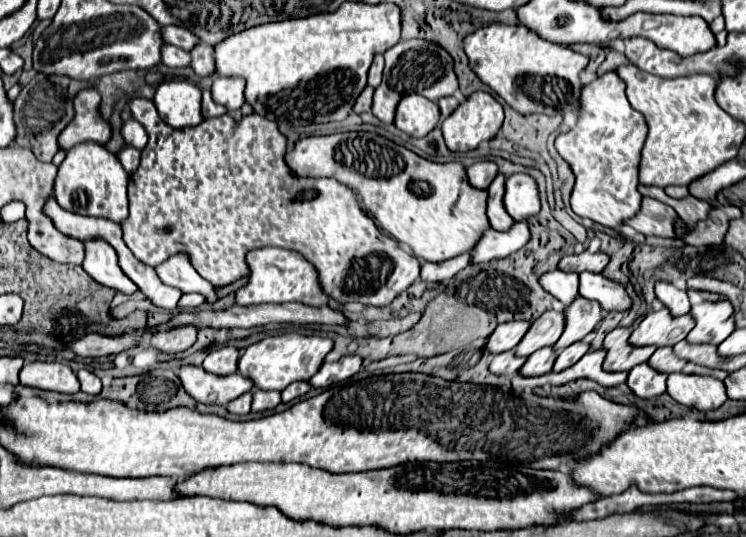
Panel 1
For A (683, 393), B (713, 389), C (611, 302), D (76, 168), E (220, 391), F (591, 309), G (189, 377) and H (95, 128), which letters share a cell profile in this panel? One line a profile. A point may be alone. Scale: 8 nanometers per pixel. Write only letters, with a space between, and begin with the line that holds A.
A B
C
D
E G
F
H

